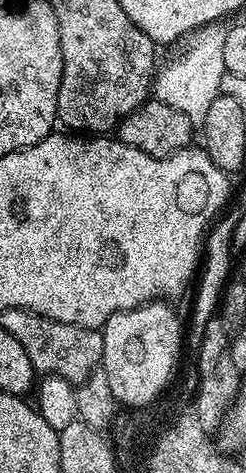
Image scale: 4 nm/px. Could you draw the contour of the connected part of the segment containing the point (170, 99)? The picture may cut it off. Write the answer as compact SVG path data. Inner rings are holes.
M223 37L209 38L198 46L190 48L186 54L178 56L161 70L156 71L151 87L151 94L156 101L183 112L195 124L204 123L207 111L211 109L211 100L221 93L221 81L226 73L223 62ZM161 70L161 71L160 71Z

